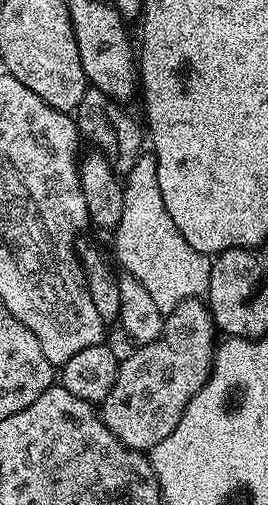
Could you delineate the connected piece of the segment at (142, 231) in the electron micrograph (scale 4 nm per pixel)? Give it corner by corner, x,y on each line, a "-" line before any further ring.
141,154
136,160
134,170
130,170
123,185
125,194
125,210
122,220
114,232
116,237
116,256
120,259
119,267
127,275
140,272
144,280
148,280
148,264
160,256
196,256
198,250
182,238
178,226
174,226
174,218
166,210
162,202
162,190
158,186
156,158
152,154

